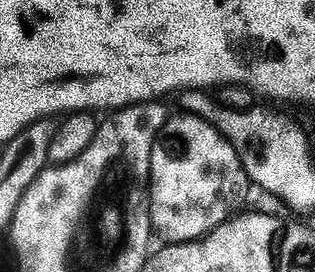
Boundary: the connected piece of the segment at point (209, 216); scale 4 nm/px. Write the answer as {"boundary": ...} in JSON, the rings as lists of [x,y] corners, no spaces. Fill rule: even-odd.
{"boundary":[[[192,114],[179,117],[169,117],[152,149],[152,228],[164,244],[194,242],[217,230],[243,207],[250,187],[234,144],[220,130]]]}

